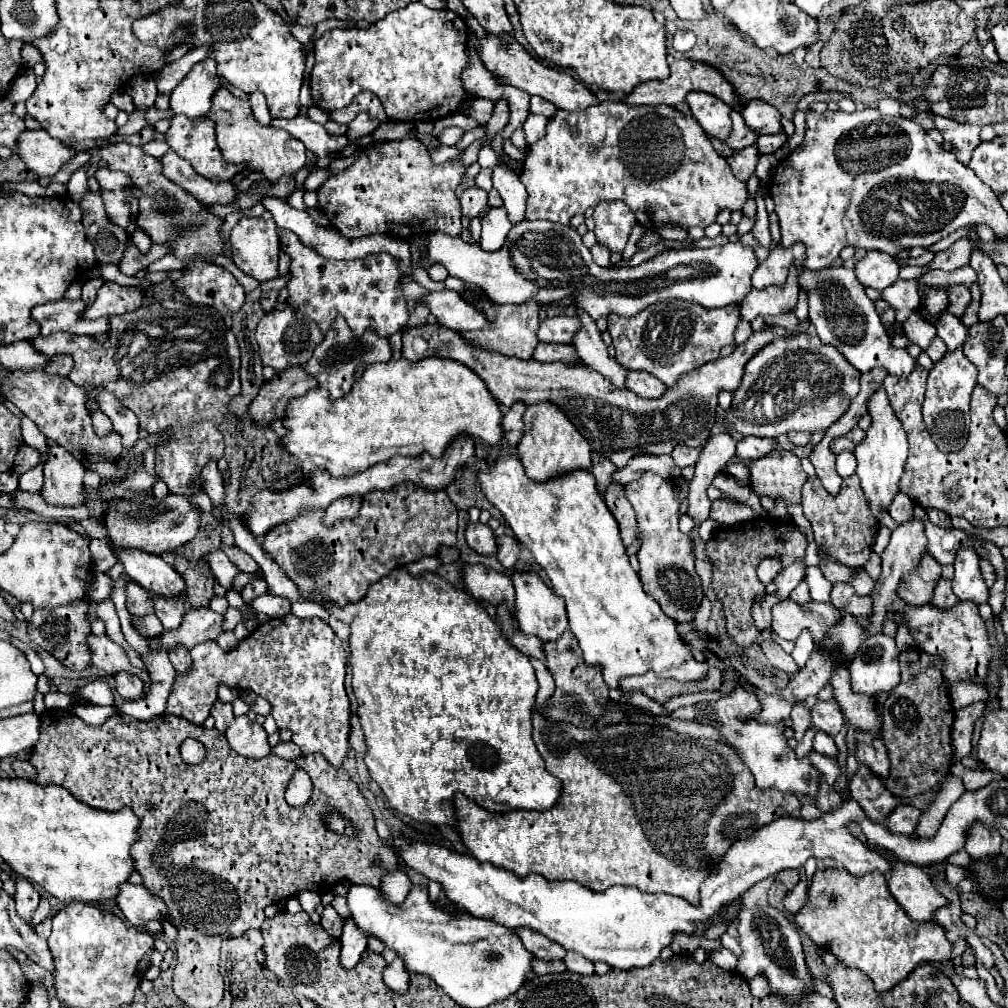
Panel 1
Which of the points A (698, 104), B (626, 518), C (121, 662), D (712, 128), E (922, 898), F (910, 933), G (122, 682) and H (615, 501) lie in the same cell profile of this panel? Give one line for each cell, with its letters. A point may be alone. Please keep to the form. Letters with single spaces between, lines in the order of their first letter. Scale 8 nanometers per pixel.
A D
B H
C
E
F
G

